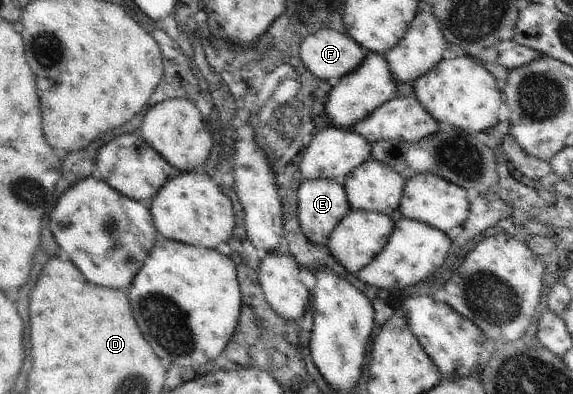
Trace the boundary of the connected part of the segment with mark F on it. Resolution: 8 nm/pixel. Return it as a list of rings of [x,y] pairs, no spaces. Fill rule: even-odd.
[[[318,26],[316,32],[304,36],[300,42],[299,60],[320,81],[339,78],[356,70],[368,54],[340,29]]]

